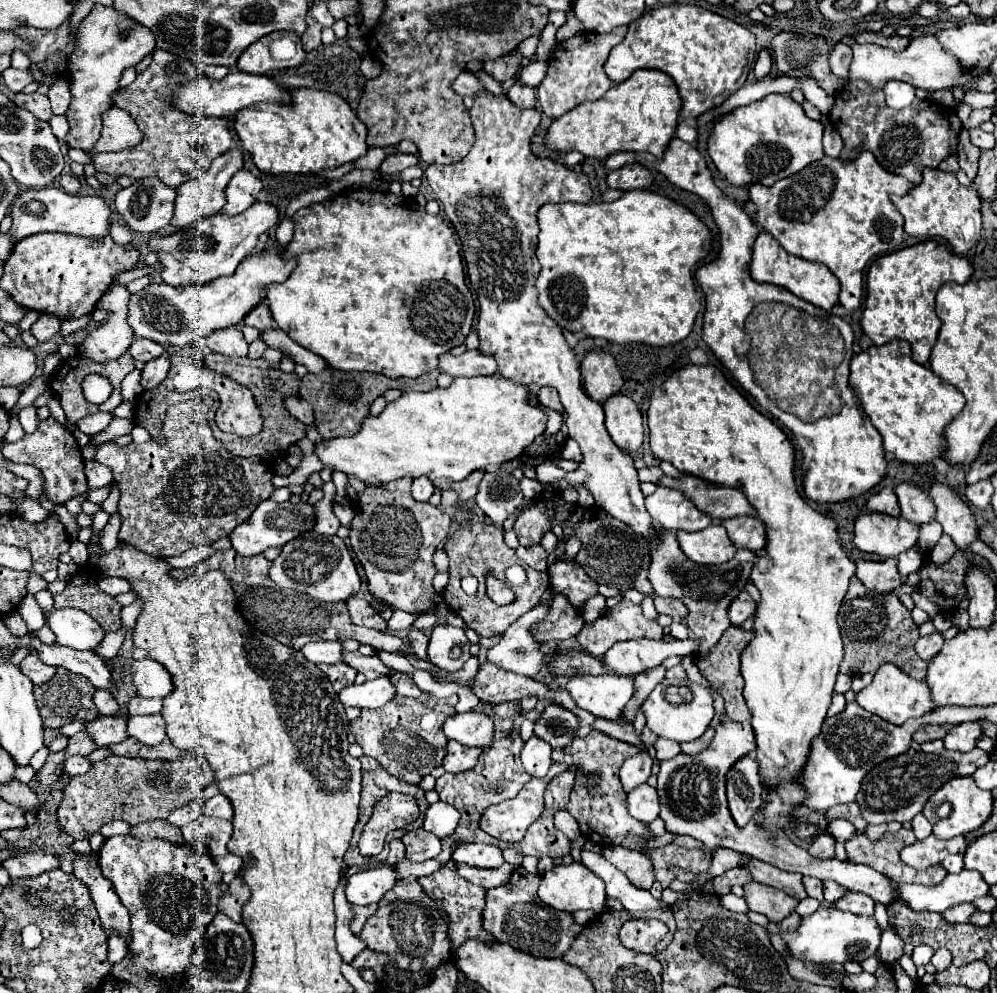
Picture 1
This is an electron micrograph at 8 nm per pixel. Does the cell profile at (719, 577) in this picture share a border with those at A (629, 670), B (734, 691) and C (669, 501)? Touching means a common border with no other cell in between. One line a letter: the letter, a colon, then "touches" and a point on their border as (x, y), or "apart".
A: touches (698, 641)
B: touches (716, 642)
C: touches (665, 528)

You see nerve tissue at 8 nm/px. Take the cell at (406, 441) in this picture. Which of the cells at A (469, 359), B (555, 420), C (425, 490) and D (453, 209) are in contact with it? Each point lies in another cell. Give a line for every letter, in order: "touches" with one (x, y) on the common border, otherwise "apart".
A: touches (475, 376)
B: touches (546, 415)
C: touches (424, 476)
D: touches (515, 380)

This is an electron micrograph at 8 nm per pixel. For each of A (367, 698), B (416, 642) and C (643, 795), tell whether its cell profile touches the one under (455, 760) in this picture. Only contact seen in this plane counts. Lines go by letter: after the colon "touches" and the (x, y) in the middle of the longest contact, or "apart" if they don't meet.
A: apart
B: apart
C: apart

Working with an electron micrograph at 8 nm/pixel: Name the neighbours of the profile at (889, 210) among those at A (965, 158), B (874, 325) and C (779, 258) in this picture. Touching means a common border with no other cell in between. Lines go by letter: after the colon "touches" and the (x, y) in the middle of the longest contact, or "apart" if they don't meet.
A: apart
B: touches (883, 254)
C: touches (807, 260)

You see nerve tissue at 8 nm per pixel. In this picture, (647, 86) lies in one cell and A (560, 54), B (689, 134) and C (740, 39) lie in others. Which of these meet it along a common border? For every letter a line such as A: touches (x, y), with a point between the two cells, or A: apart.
A: touches (584, 102)
B: touches (675, 127)
C: touches (665, 74)

